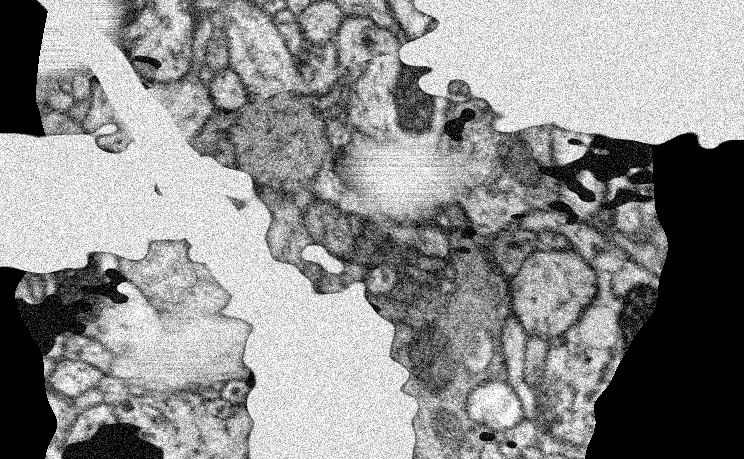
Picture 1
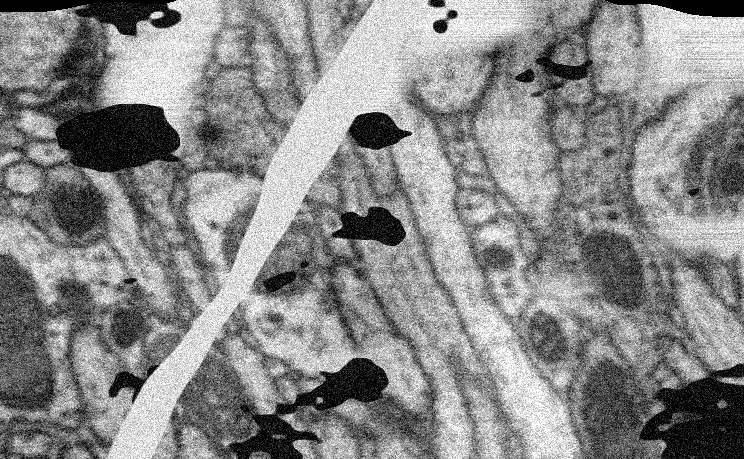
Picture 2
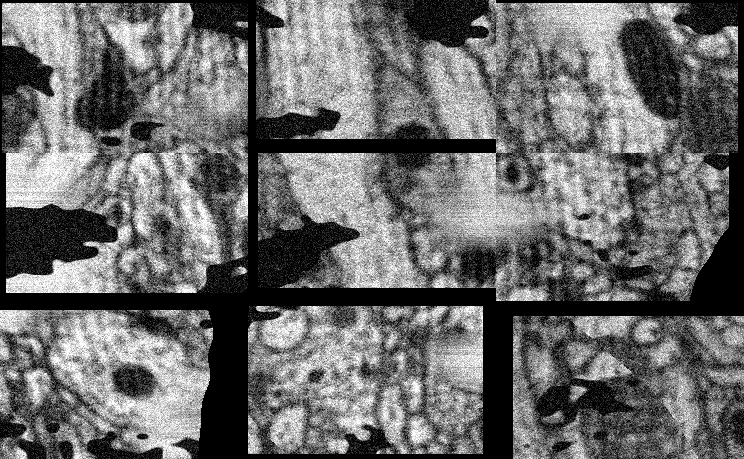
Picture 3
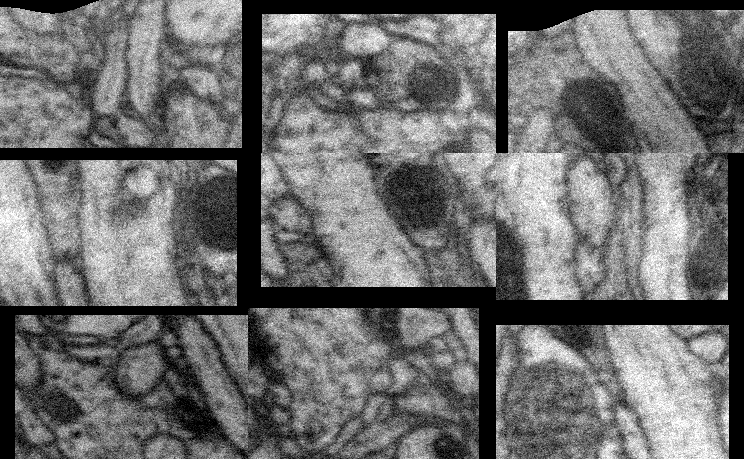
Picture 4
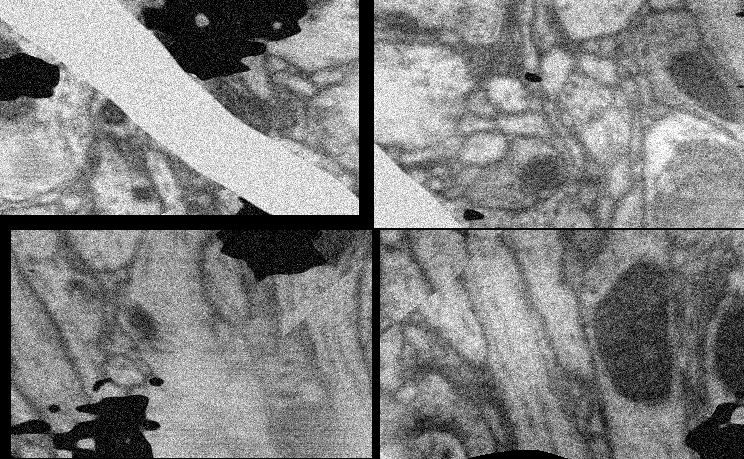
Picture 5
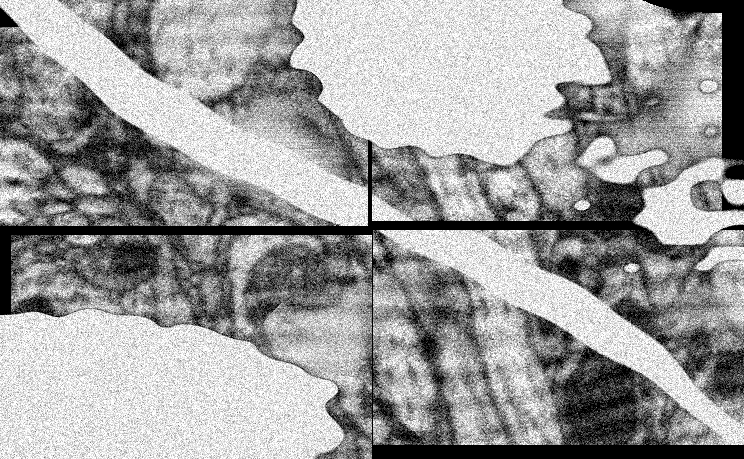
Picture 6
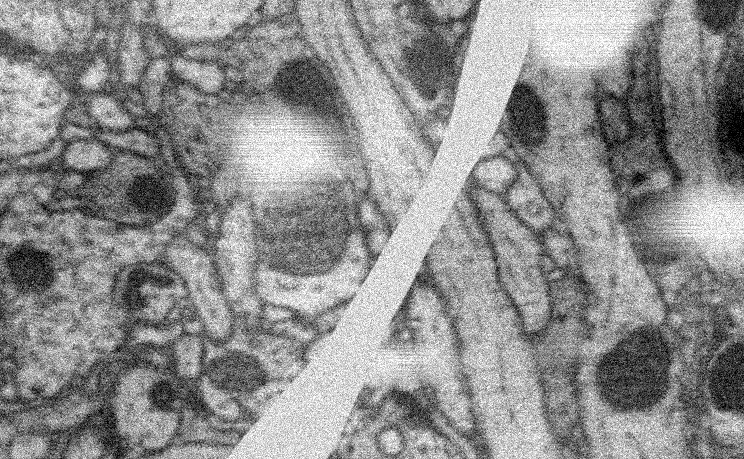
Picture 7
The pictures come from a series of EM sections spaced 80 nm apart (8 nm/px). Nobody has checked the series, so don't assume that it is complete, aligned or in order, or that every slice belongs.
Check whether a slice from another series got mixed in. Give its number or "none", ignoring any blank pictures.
1

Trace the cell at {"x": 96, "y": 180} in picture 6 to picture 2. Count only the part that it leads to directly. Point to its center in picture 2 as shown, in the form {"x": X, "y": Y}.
{"x": 36, "y": 125}

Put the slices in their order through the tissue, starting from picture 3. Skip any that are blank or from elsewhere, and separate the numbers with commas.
3, 4, 7, 5, 6, 2

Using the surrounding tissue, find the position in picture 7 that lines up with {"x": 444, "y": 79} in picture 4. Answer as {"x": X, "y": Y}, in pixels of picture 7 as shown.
{"x": 167, "y": 197}

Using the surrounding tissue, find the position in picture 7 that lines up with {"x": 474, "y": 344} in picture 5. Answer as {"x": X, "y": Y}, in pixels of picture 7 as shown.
{"x": 458, "y": 395}

